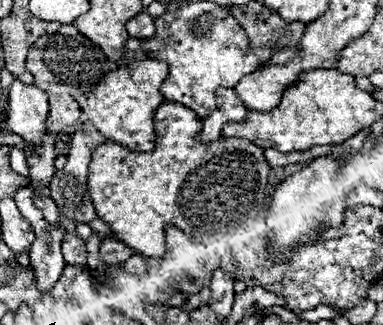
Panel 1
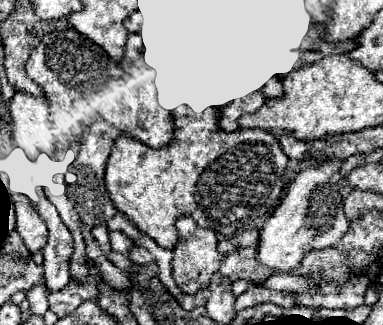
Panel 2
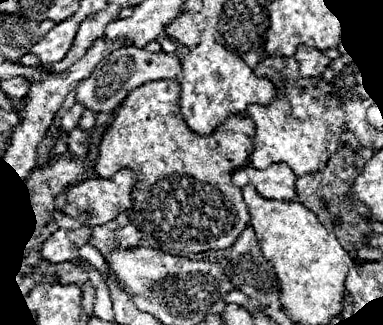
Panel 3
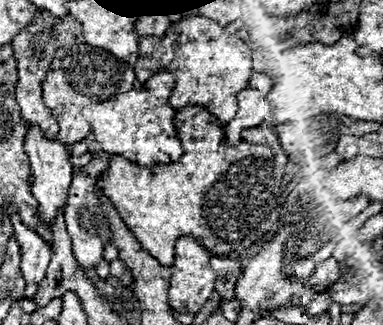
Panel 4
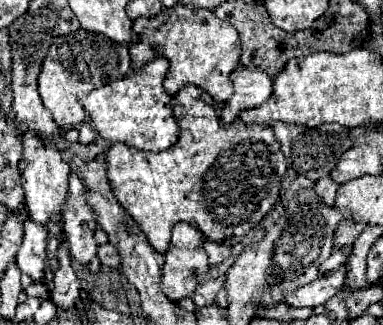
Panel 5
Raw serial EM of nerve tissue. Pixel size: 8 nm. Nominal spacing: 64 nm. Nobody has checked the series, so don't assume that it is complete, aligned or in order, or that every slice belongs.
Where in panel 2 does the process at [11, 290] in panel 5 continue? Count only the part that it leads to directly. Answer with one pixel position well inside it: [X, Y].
[9, 320]

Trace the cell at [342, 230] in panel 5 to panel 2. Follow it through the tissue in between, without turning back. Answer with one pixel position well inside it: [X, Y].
[358, 202]

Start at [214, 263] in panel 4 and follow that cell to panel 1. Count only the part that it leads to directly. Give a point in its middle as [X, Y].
[337, 273]

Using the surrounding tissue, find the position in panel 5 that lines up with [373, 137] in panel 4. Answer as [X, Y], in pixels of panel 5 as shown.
[378, 152]

